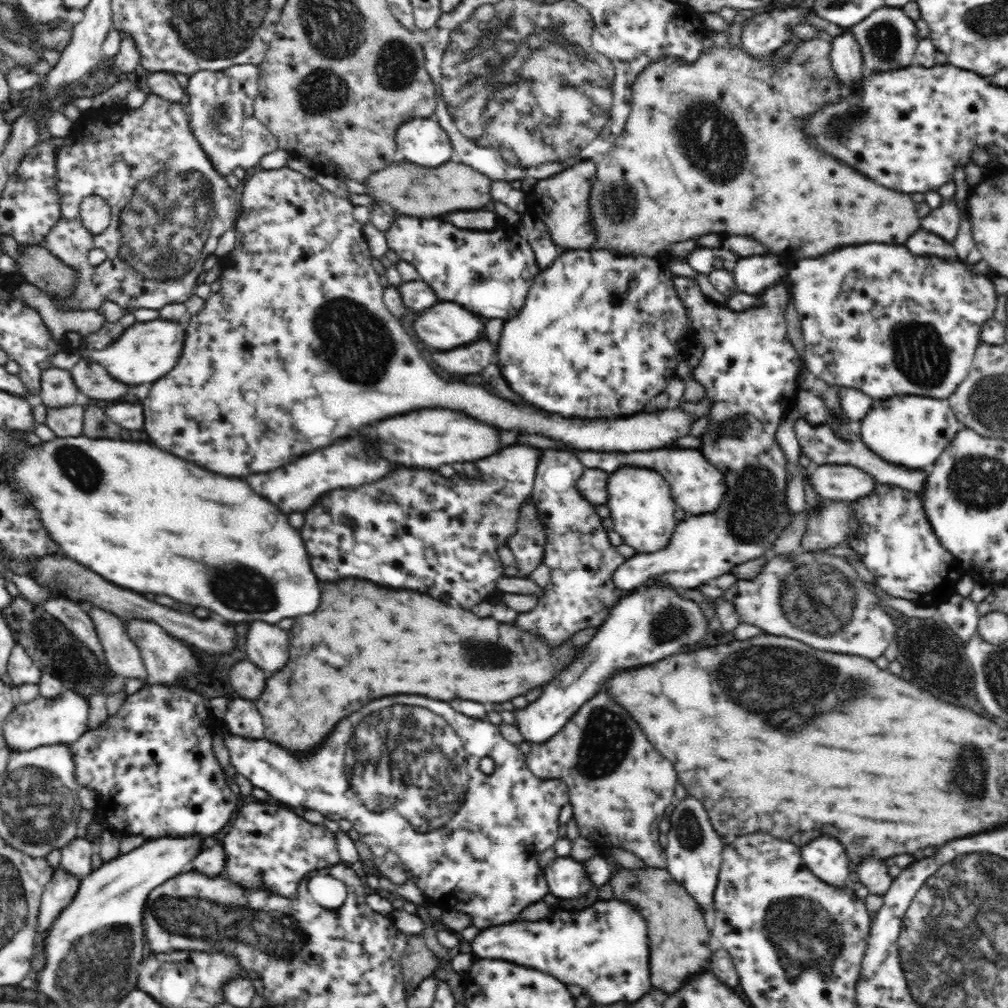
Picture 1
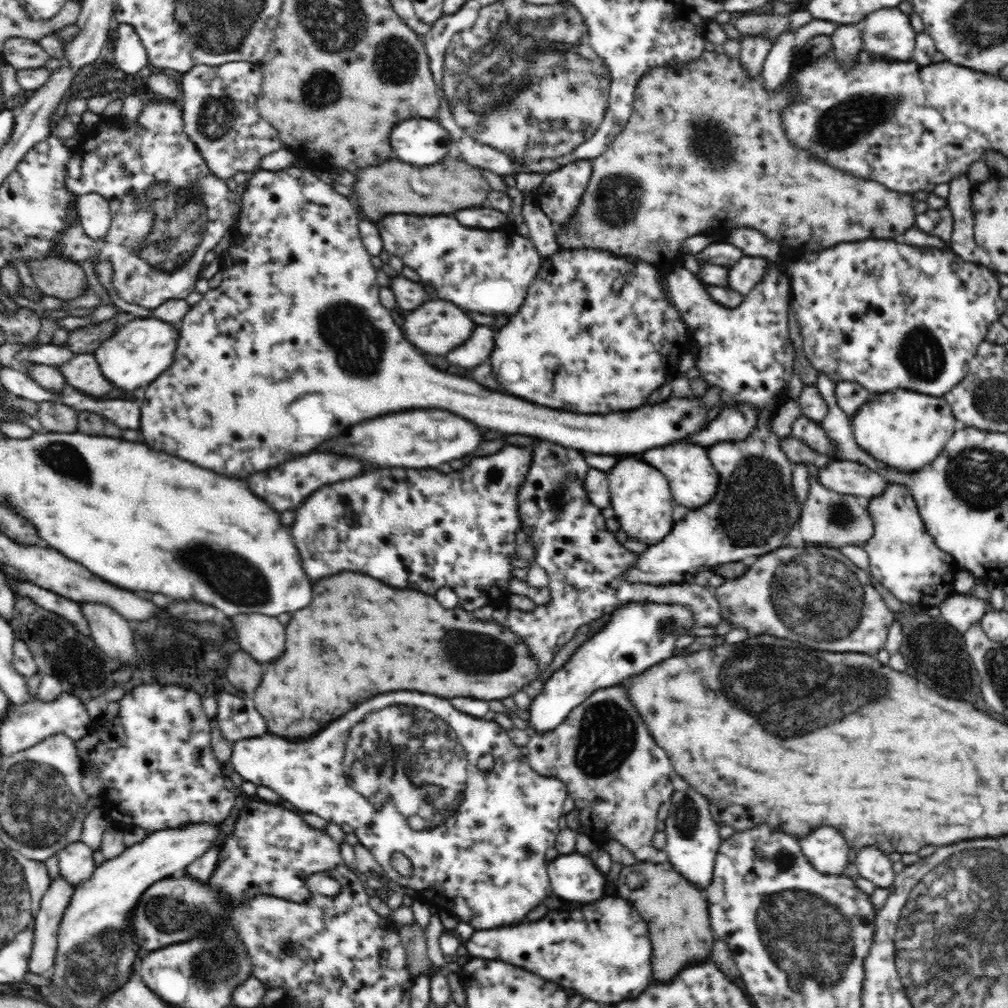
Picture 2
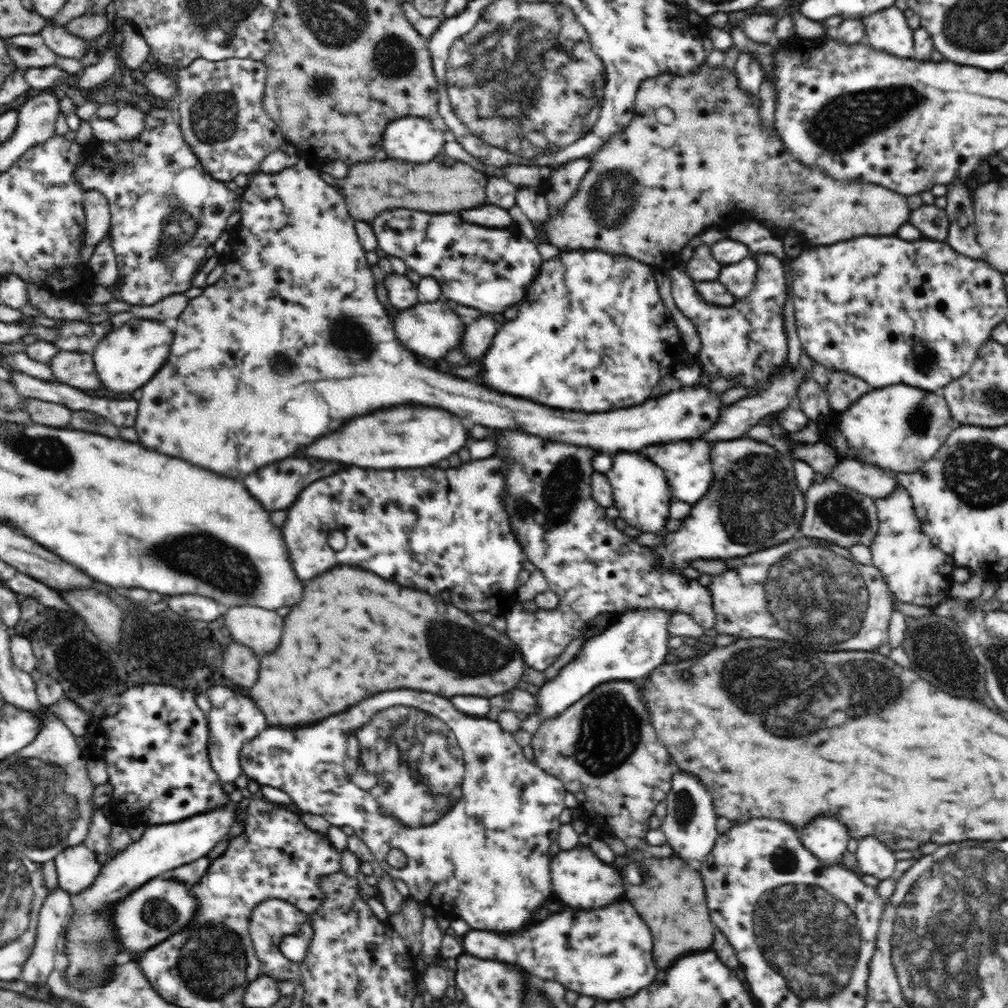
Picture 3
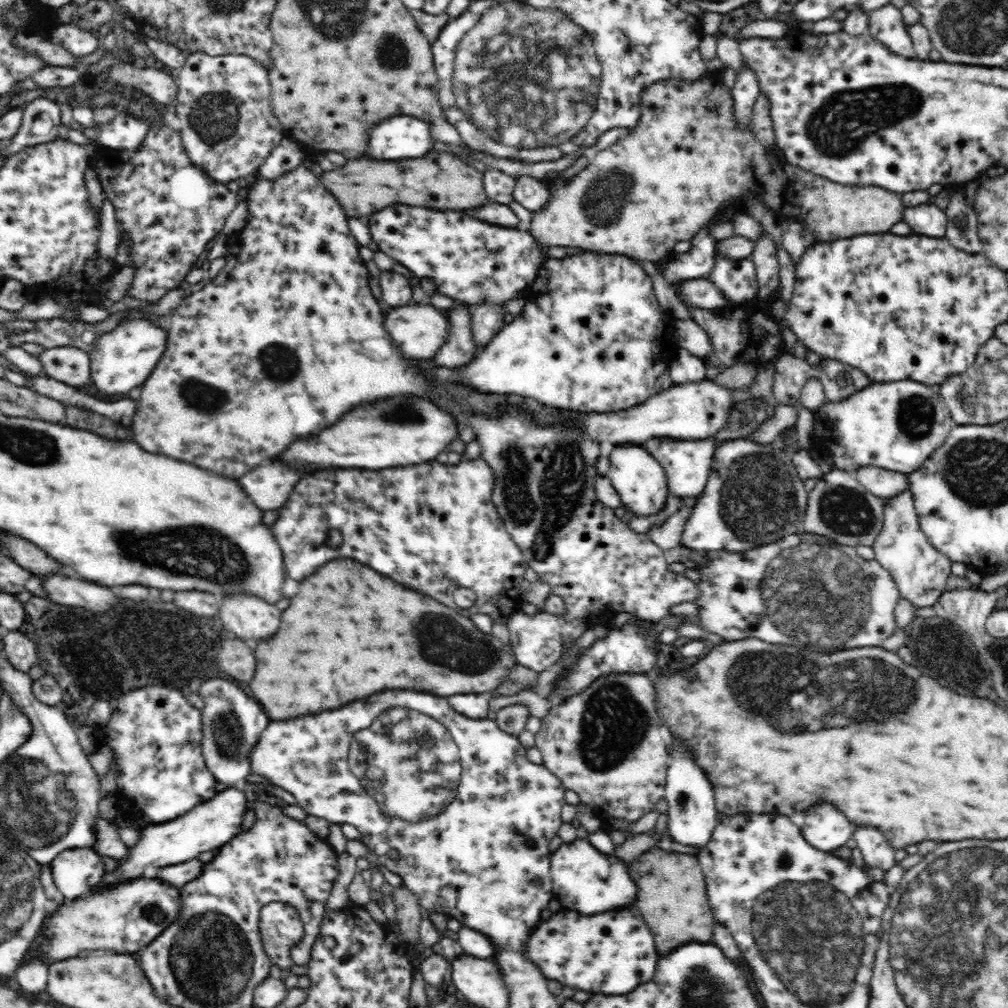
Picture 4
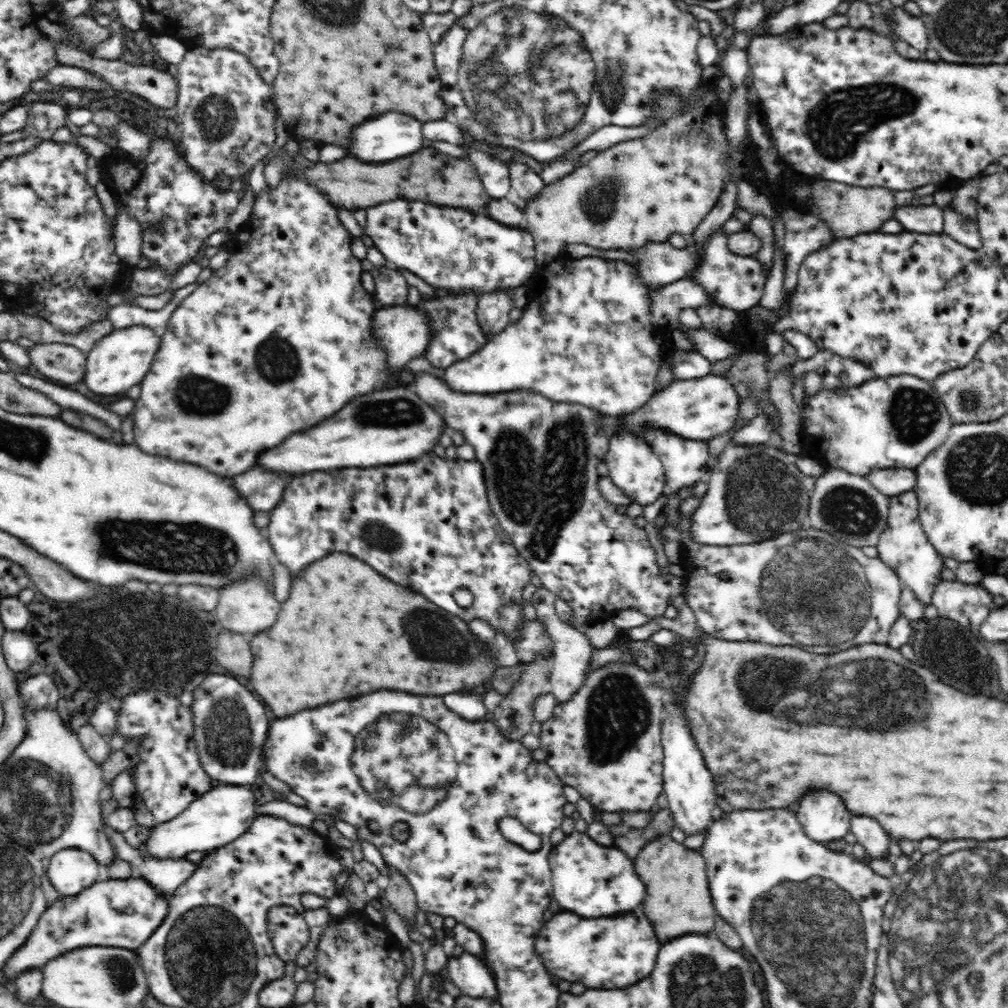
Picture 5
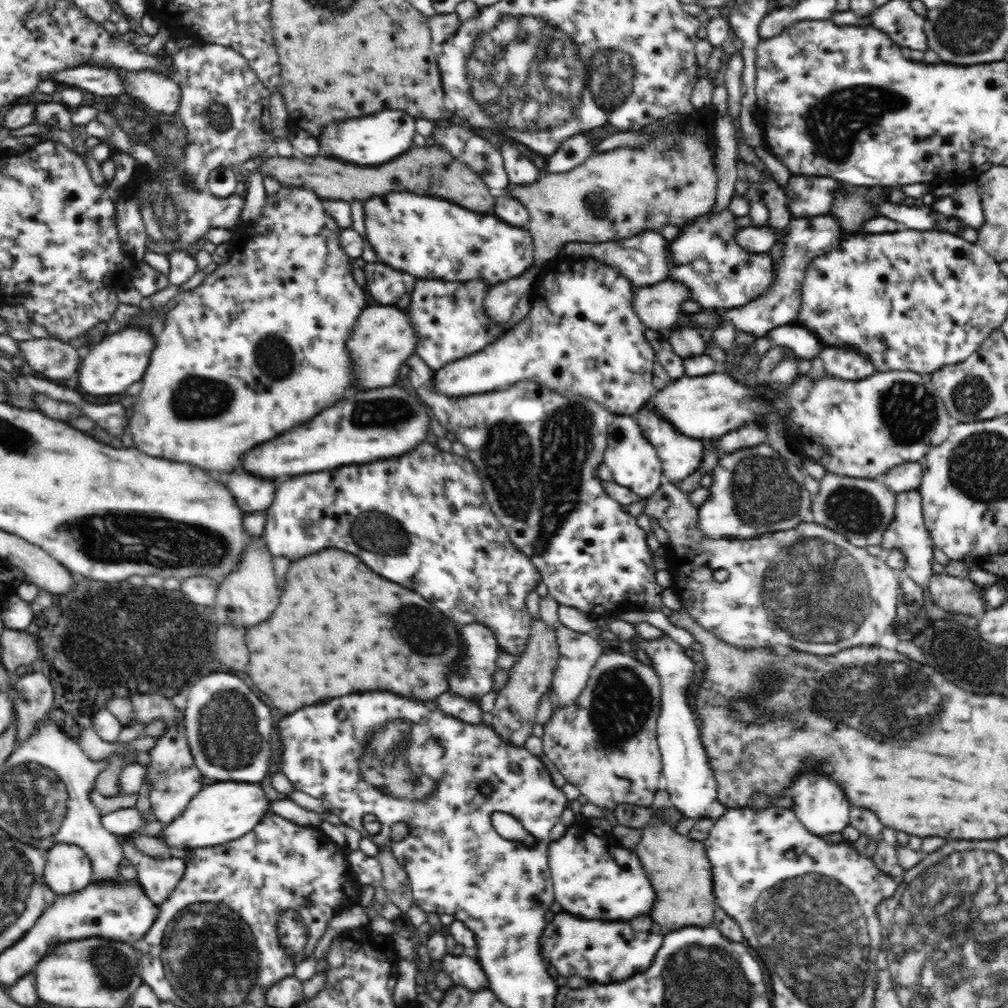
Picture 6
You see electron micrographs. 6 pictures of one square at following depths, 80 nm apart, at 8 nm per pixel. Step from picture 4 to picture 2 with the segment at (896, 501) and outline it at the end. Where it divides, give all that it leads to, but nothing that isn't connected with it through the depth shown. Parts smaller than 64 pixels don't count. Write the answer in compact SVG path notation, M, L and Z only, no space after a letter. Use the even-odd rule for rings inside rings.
M892 484L882 499L868 501L868 512L874 523L874 534L864 544L870 561L868 572L902 603L922 608L940 606L956 594L953 583L956 572L963 570L952 555L938 548L927 533L912 493L901 484Z

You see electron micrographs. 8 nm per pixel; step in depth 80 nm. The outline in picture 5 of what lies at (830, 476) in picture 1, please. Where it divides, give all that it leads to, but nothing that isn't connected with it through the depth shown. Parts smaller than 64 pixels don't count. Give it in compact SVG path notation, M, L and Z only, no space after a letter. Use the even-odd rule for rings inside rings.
M914 468L874 469L865 477L876 490L888 497L912 491L916 484Z

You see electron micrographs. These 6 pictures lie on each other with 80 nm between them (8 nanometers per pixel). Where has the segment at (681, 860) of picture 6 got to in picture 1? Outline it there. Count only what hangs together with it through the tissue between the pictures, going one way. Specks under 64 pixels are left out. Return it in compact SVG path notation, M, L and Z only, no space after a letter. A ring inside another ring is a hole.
M646 867L640 870L622 868L609 878L613 898L636 909L646 921L649 938L649 971L651 986L674 994L694 974L706 970L710 962L710 931L704 923L704 912L698 903L678 884L667 869Z

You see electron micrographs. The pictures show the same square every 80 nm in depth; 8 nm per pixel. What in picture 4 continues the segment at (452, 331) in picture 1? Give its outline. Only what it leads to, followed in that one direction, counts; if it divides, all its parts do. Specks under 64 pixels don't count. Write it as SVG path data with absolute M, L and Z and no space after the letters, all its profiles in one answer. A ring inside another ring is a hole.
M413 302L410 305L390 310L385 316L384 327L404 359L410 359L414 362L427 359L431 362L432 356L440 350L440 346L444 344L444 340L448 336L448 322L449 318L445 312L430 304L422 305Z

